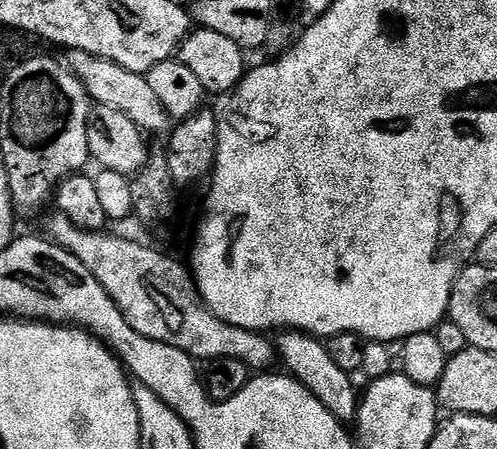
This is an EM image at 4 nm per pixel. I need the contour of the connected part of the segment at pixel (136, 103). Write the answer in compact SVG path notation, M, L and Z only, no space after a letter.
M82 50L68 51L67 65L73 71L73 75L83 84L83 88L96 105L106 106L115 112L125 114L127 120L131 120L142 132L148 132L150 135L152 135L151 133L163 133L162 135L164 135L170 129L169 113L163 108L163 104L159 104L159 100L156 99L151 84L147 84L144 74L136 74L111 60L97 58Z

